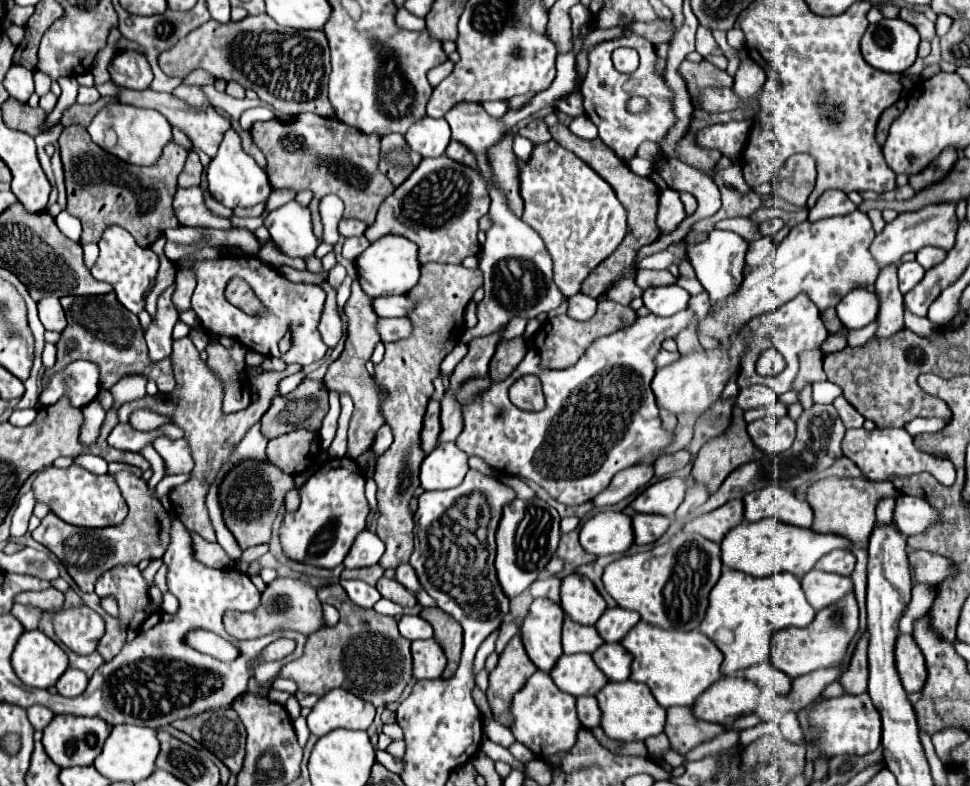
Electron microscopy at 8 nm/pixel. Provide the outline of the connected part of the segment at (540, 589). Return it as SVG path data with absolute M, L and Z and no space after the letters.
M548 571L540 573L540 577L530 585L530 593L532 597L548 597L552 601L560 601L558 595L560 595L560 579Z

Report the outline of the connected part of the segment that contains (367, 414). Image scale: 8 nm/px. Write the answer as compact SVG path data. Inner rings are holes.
M354 279L354 283L352 283L352 295L348 297L348 301L344 305L344 313L348 317L348 339L346 339L342 355L328 367L324 385L338 393L348 393L354 401L354 413L352 413L350 429L348 429L348 455L350 455L350 459L356 459L358 455L362 455L362 451L366 451L374 445L376 433L384 425L382 399L386 399L388 393L366 371L366 361L370 359L374 347L380 343L380 335L376 329L378 315L372 307L372 299L362 291L358 279Z

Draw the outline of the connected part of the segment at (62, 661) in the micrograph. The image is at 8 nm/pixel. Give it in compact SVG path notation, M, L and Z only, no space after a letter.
M24 631L12 653L12 669L26 687L48 689L68 669L68 657L42 631Z

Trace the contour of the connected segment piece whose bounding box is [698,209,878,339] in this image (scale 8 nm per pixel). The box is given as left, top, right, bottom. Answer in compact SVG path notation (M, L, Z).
M858 209L844 217L830 217L816 223L804 221L792 227L776 249L776 261L748 273L738 289L738 295L726 303L728 307L718 307L718 311L708 313L700 321L698 333L720 339L726 331L730 331L730 327L734 327L734 323L748 323L756 315L774 311L798 293L806 293L820 311L836 307L852 289L860 285L874 285L878 267L868 251L874 235L876 233L868 215Z

